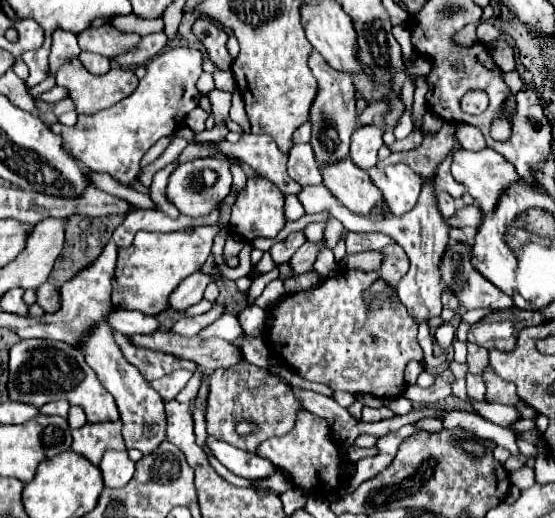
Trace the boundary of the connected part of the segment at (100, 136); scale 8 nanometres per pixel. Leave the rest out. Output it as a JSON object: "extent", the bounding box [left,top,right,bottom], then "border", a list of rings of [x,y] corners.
{"extent":[50,47,204,185],"border":[[[174,47],[170,51],[164,51],[156,55],[156,59],[150,59],[150,63],[146,65],[146,75],[139,80],[136,90],[128,99],[116,103],[106,111],[98,111],[96,115],[78,115],[78,123],[74,127],[56,123],[50,129],[56,131],[56,135],[60,135],[66,141],[70,153],[76,155],[76,159],[82,161],[90,171],[104,171],[122,185],[128,185],[140,171],[140,159],[144,157],[144,153],[160,138],[174,133],[176,123],[180,123],[188,115],[188,111],[198,107],[200,91],[196,89],[196,81],[202,75],[202,61],[204,61],[202,53],[192,47]]]}

